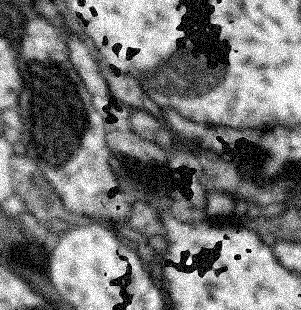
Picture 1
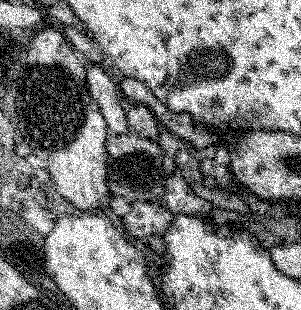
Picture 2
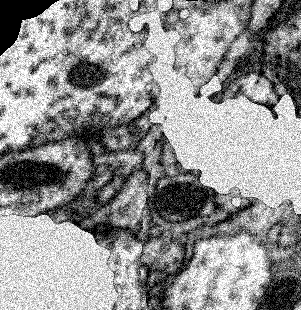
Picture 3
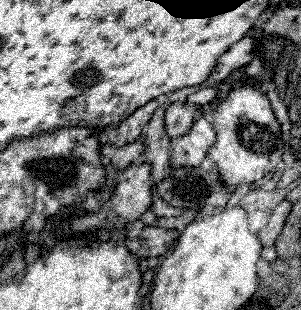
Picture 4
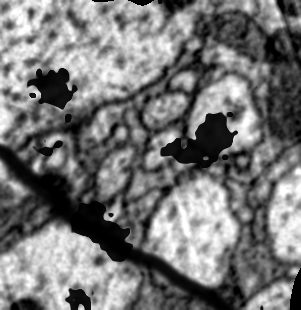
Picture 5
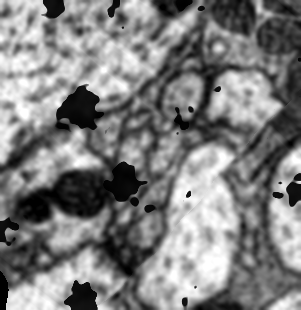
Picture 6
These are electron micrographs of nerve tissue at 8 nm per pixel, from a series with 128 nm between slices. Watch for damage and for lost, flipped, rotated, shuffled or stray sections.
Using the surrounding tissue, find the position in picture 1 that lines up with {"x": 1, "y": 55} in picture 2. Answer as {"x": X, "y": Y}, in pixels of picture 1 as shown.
{"x": 0, "y": 60}

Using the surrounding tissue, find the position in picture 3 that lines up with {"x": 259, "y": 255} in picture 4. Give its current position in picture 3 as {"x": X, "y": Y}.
{"x": 270, "y": 250}

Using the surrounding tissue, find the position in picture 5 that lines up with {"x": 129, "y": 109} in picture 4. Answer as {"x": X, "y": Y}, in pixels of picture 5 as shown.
{"x": 100, "y": 108}

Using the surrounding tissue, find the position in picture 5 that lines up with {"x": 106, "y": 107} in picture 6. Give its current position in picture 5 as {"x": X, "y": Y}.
{"x": 98, "y": 103}

